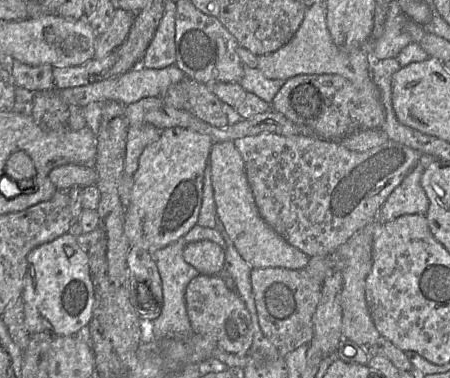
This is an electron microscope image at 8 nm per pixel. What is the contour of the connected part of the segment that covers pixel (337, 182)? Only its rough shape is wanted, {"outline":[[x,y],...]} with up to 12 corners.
{"outline":[[273,133],[233,143],[260,216],[309,257],[424,155]]}

